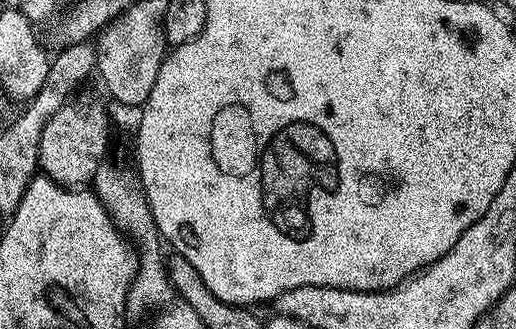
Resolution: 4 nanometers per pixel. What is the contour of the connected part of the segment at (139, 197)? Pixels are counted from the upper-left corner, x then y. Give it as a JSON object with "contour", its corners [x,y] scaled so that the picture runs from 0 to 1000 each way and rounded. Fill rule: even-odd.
{"contour":[[[203,492],[188,517],[180,550],[180,581],[200,635],[211,650],[215,672],[223,678],[225,699],[258,742],[262,729],[266,799],[262,805],[262,857],[254,869],[254,900],[262,906],[269,900],[269,924],[277,936],[293,936],[298,924],[320,921],[316,927],[322,927],[333,909],[331,863],[324,854],[322,821],[316,818],[316,766],[308,757],[308,742],[312,745],[308,693],[300,681],[293,632],[285,620],[283,593],[264,568],[258,547],[256,559],[242,526],[213,511],[213,495]]]}

